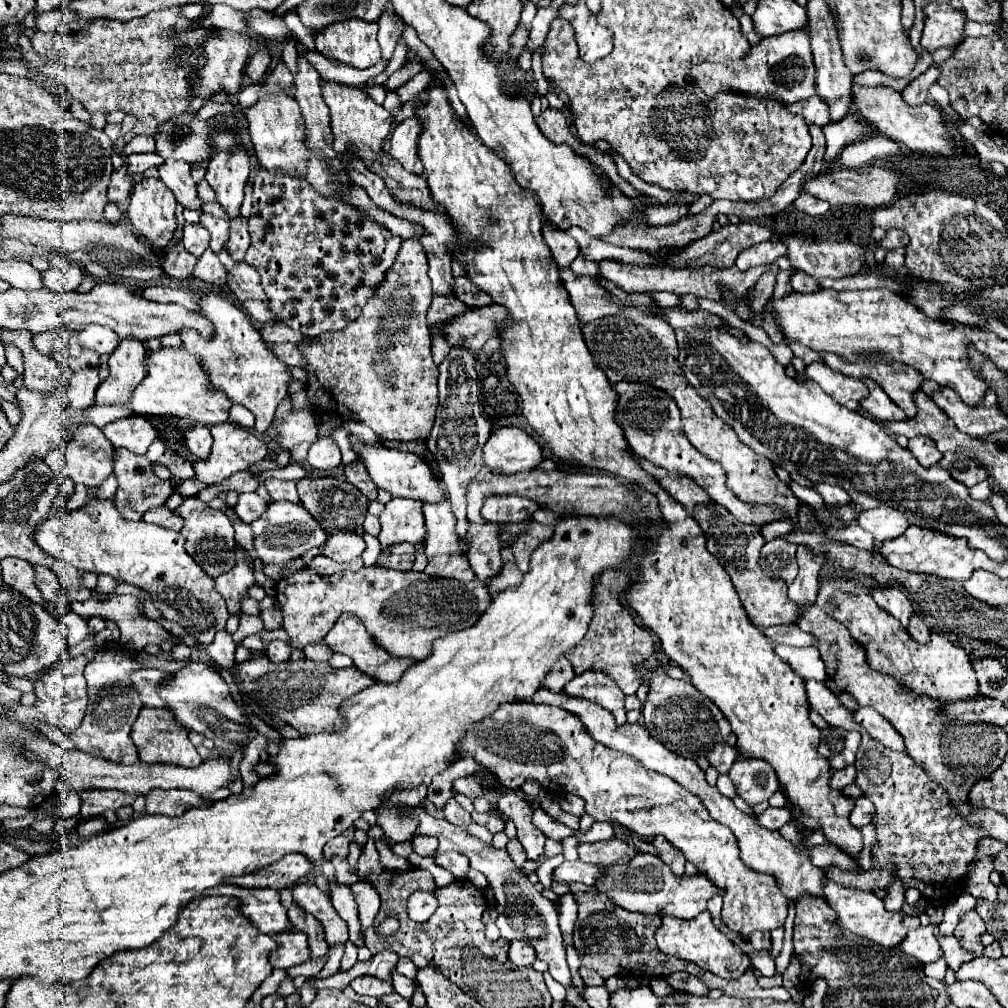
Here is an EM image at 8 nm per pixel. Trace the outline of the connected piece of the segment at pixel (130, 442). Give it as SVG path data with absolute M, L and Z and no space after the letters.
M142 416L106 424L102 432L116 448L126 448L134 454L146 454L148 446L158 438L154 426Z

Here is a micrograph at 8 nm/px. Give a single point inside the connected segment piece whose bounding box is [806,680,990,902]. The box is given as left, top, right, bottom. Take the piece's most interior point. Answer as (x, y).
(930, 849)

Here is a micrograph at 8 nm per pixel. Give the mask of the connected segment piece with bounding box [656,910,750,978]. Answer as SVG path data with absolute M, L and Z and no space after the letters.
M708 910L694 918L692 922L682 922L678 918L664 916L662 926L656 932L656 942L664 954L676 956L686 962L694 962L702 970L710 970L720 978L740 978L750 968L750 958L740 948L730 944L730 940L724 934L718 932L718 928L712 924Z

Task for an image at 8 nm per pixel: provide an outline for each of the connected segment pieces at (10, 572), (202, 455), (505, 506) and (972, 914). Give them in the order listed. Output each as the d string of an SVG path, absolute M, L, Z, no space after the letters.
M4 558L2 560L2 578L10 588L18 590L32 602L44 604L42 594L34 586L34 568L30 566L30 562L26 562L22 558Z
M196 426L196 428L188 428L184 432L184 438L186 438L186 444L188 444L188 450L200 458L200 460L206 460L210 456L210 450L212 450L212 434L208 428L204 426Z
M493 495L485 500L481 515L487 522L519 523L531 517L538 508L533 500L526 497Z
M970 910L968 914L964 914L960 918L960 922L958 922L956 930L954 930L954 936L960 940L960 944L964 948L968 948L968 950L972 950L976 954L982 954L984 946L978 944L978 940L980 940L980 934L984 930L986 930L984 928L984 921L978 916L978 912L976 910Z

